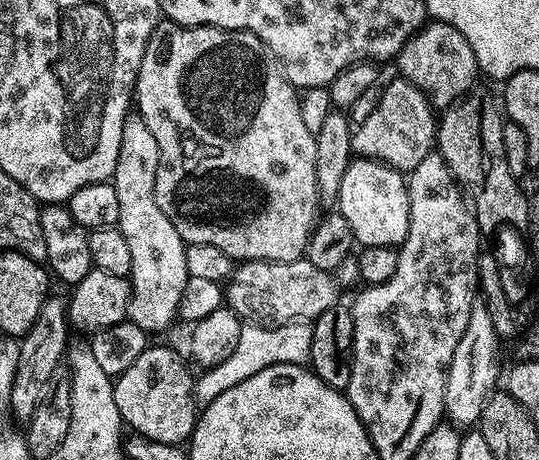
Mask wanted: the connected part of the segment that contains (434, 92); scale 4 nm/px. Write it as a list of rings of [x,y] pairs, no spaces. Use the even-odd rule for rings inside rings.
[[[427,21],[406,41],[396,59],[397,73],[412,83],[427,98],[435,111],[441,112],[447,106],[466,97],[475,89],[474,81],[480,78],[478,61],[468,48],[468,40],[443,22]]]

